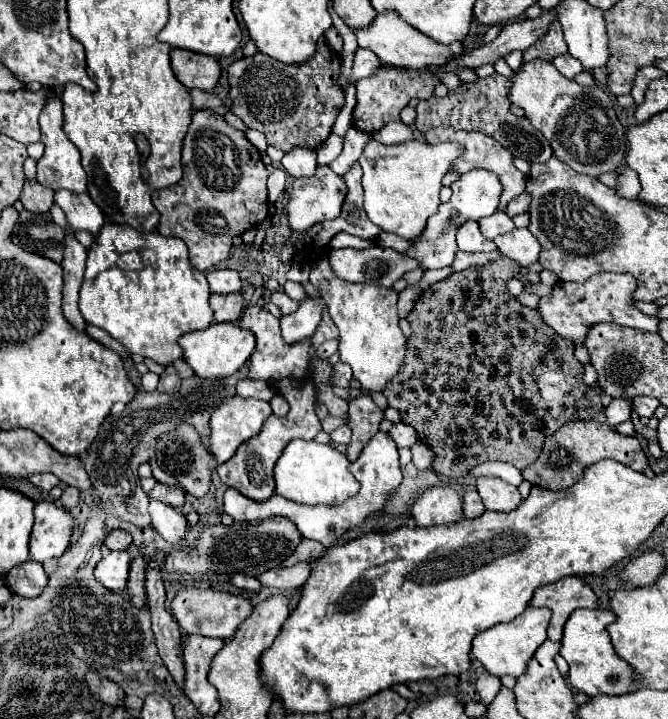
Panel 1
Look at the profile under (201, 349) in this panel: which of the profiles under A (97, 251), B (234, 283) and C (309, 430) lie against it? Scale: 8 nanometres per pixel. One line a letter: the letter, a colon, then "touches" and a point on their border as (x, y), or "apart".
A: touches (186, 333)
B: apart
C: touches (250, 334)

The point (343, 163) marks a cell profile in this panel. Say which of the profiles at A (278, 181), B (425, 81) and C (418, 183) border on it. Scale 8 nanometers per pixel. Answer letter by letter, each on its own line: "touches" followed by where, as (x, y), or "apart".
A: apart
B: touches (361, 130)
C: touches (363, 149)

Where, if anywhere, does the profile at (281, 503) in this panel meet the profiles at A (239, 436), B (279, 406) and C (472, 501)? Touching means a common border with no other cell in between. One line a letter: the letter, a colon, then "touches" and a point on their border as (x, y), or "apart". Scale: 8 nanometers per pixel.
A: apart
B: apart
C: apart

